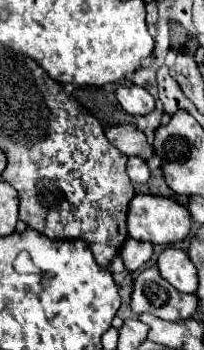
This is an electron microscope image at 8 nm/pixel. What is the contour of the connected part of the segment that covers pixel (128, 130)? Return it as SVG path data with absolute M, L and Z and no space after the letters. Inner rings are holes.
M134 124L110 126L106 128L106 138L126 156L140 156L142 160L148 160L152 156L152 146L146 142L144 132Z

